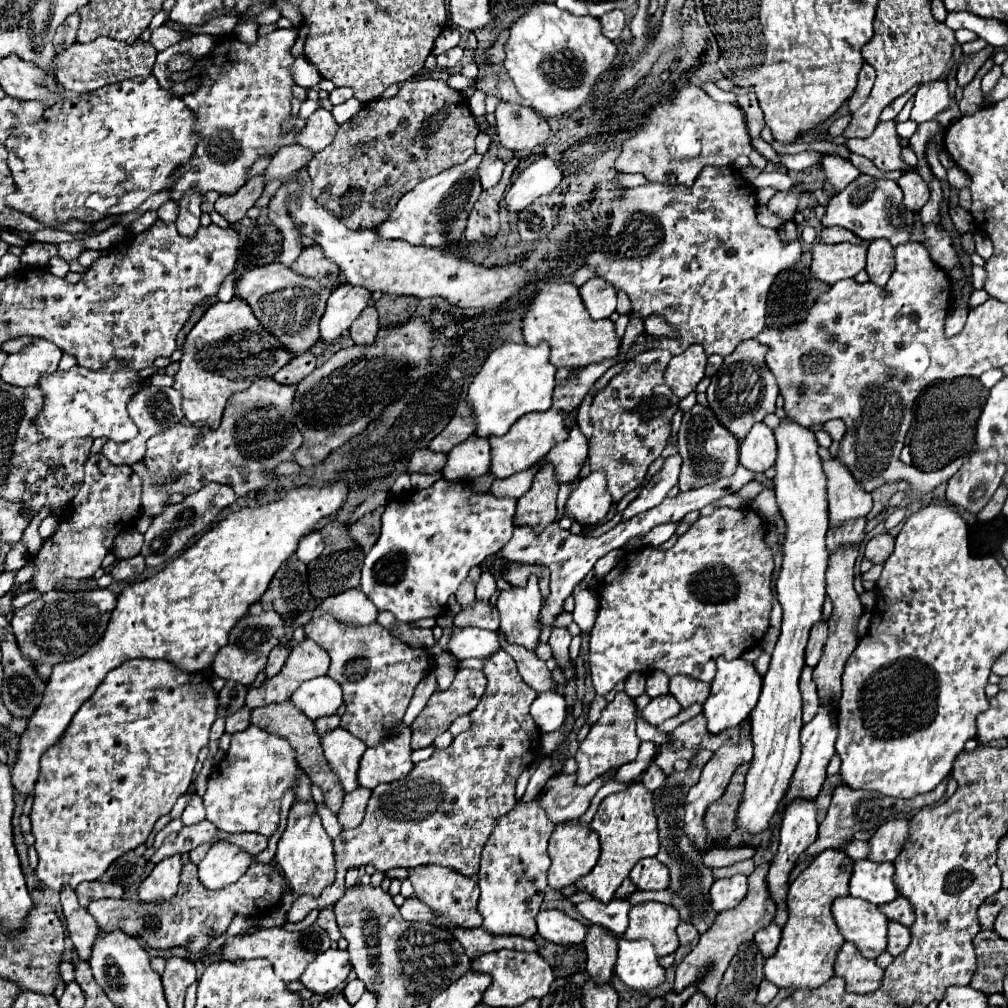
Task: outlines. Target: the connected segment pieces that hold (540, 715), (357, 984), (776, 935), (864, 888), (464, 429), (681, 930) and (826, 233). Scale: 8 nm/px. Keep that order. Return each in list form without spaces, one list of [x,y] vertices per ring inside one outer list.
[[[542,692],[532,702],[532,718],[542,732],[560,730],[566,718],[566,702],[560,692]]]
[[[350,980],[350,982],[346,984],[346,988],[344,988],[344,996],[346,996],[346,1000],[348,1000],[350,1004],[356,1004],[356,1002],[360,1000],[360,996],[362,996],[364,990],[366,990],[366,988],[364,988],[364,982],[362,982],[362,980]]]
[[[770,924],[770,926],[762,928],[760,932],[756,932],[754,942],[756,942],[756,946],[758,946],[758,950],[762,952],[764,958],[774,956],[778,942],[780,942],[780,934],[782,934],[782,928],[776,926],[776,924]]]
[[[858,860],[850,880],[850,894],[868,900],[876,906],[896,900],[900,896],[894,884],[894,864],[876,864],[872,860]]]
[[[462,400],[456,408],[456,414],[452,416],[450,424],[430,442],[430,450],[448,454],[456,444],[464,442],[468,436],[472,436],[476,430],[476,420],[472,420],[472,408],[468,408],[468,402]]]
[[[680,920],[676,932],[678,932],[680,944],[688,944],[688,942],[694,942],[694,940],[698,938],[698,930],[696,930],[696,926],[688,924],[688,920]]]
[[[834,226],[834,228],[822,228],[820,232],[820,238],[818,238],[822,244],[840,244],[840,242],[864,242],[856,236],[852,236],[852,232],[840,228],[840,226]]]

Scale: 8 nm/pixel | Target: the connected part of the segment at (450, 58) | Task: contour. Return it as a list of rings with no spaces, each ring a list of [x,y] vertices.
[[[456,46],[456,48],[452,48],[452,50],[448,50],[448,52],[442,52],[442,54],[438,56],[438,68],[452,68],[452,66],[456,66],[460,60],[462,60],[462,48]]]

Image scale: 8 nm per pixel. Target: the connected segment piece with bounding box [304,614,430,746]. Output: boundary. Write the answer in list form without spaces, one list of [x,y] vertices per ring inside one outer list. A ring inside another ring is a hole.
[[[328,614],[310,620],[304,632],[306,638],[320,644],[332,658],[328,676],[342,686],[346,704],[340,726],[366,746],[376,746],[384,738],[384,728],[396,726],[402,720],[416,684],[430,670],[430,652],[410,648],[376,622],[356,628]]]

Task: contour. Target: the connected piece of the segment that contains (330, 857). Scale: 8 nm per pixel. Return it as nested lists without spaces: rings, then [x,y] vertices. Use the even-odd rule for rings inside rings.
[[[296,800],[288,812],[288,826],[280,836],[276,862],[280,864],[288,884],[292,884],[292,892],[296,896],[312,894],[320,896],[320,892],[334,882],[336,876],[336,860],[332,852],[332,838],[326,834],[320,816],[316,812],[316,802],[300,802]]]

